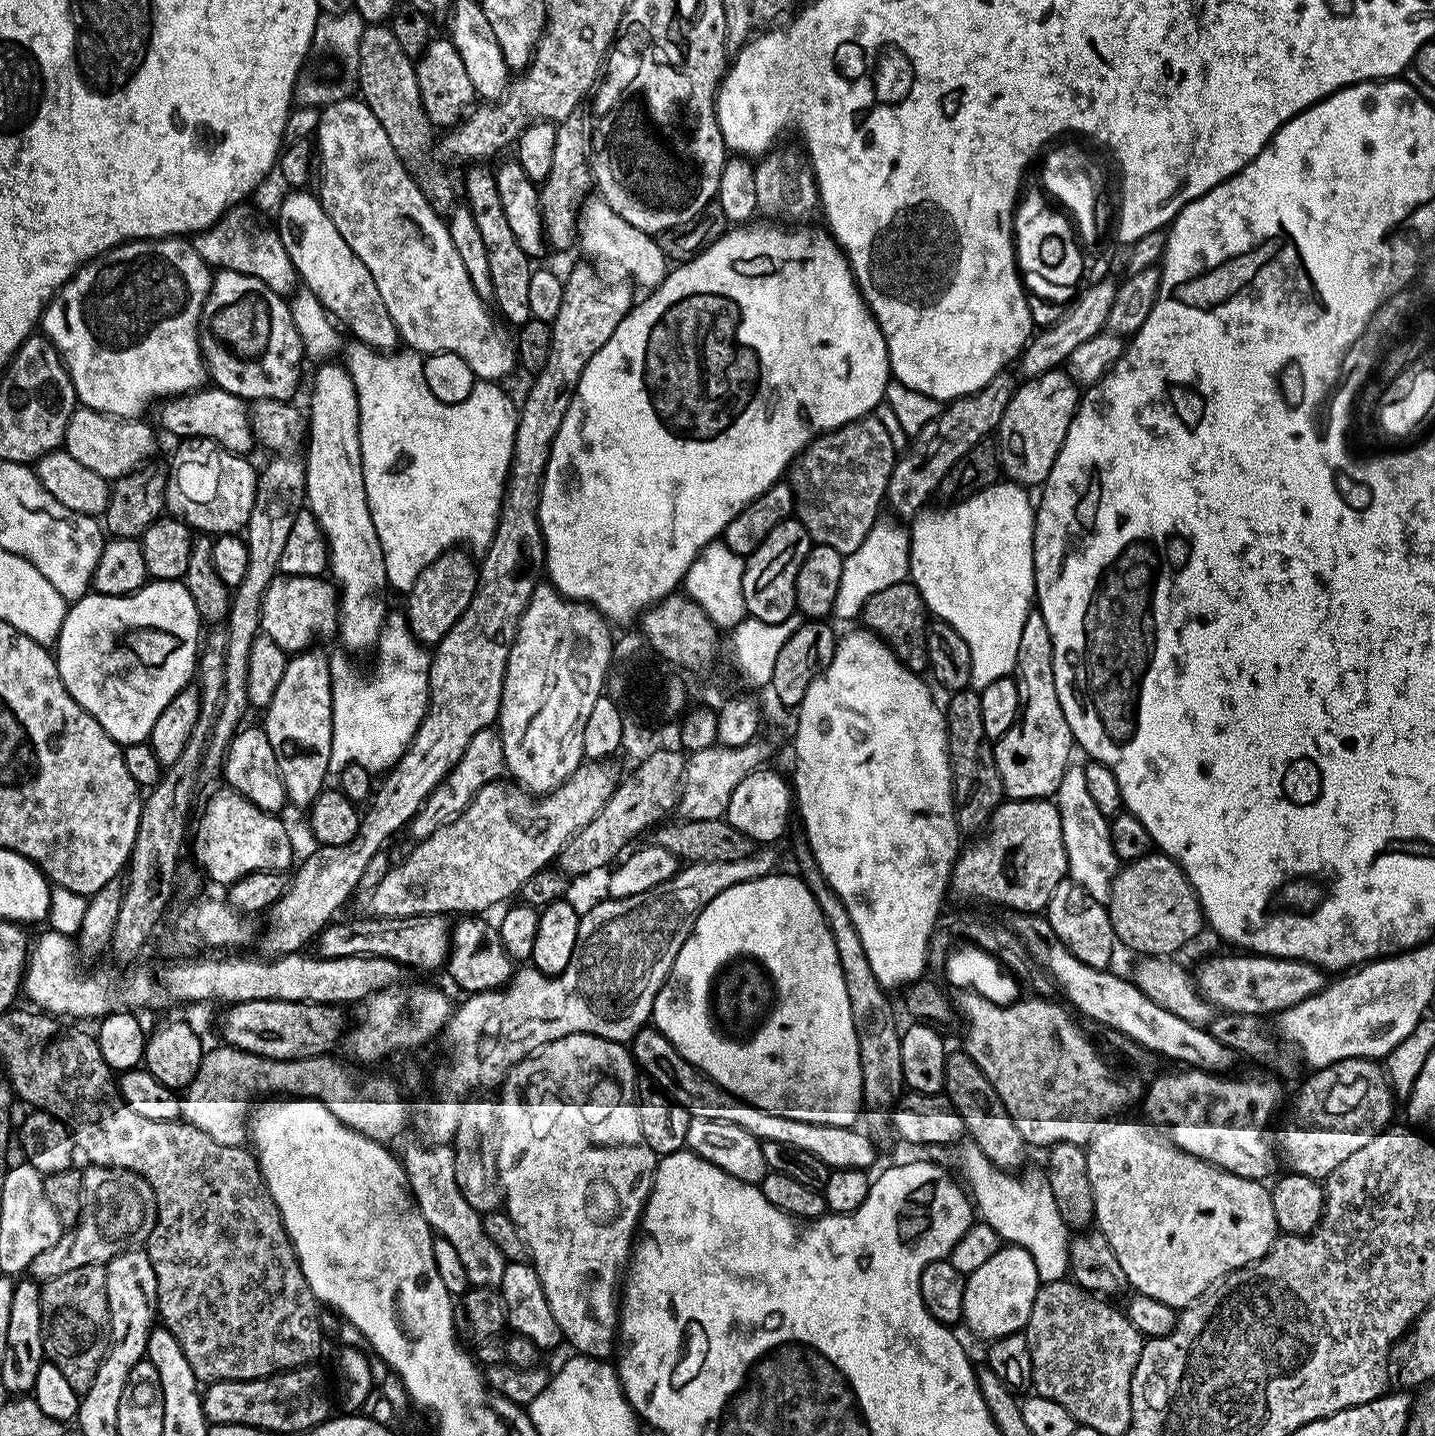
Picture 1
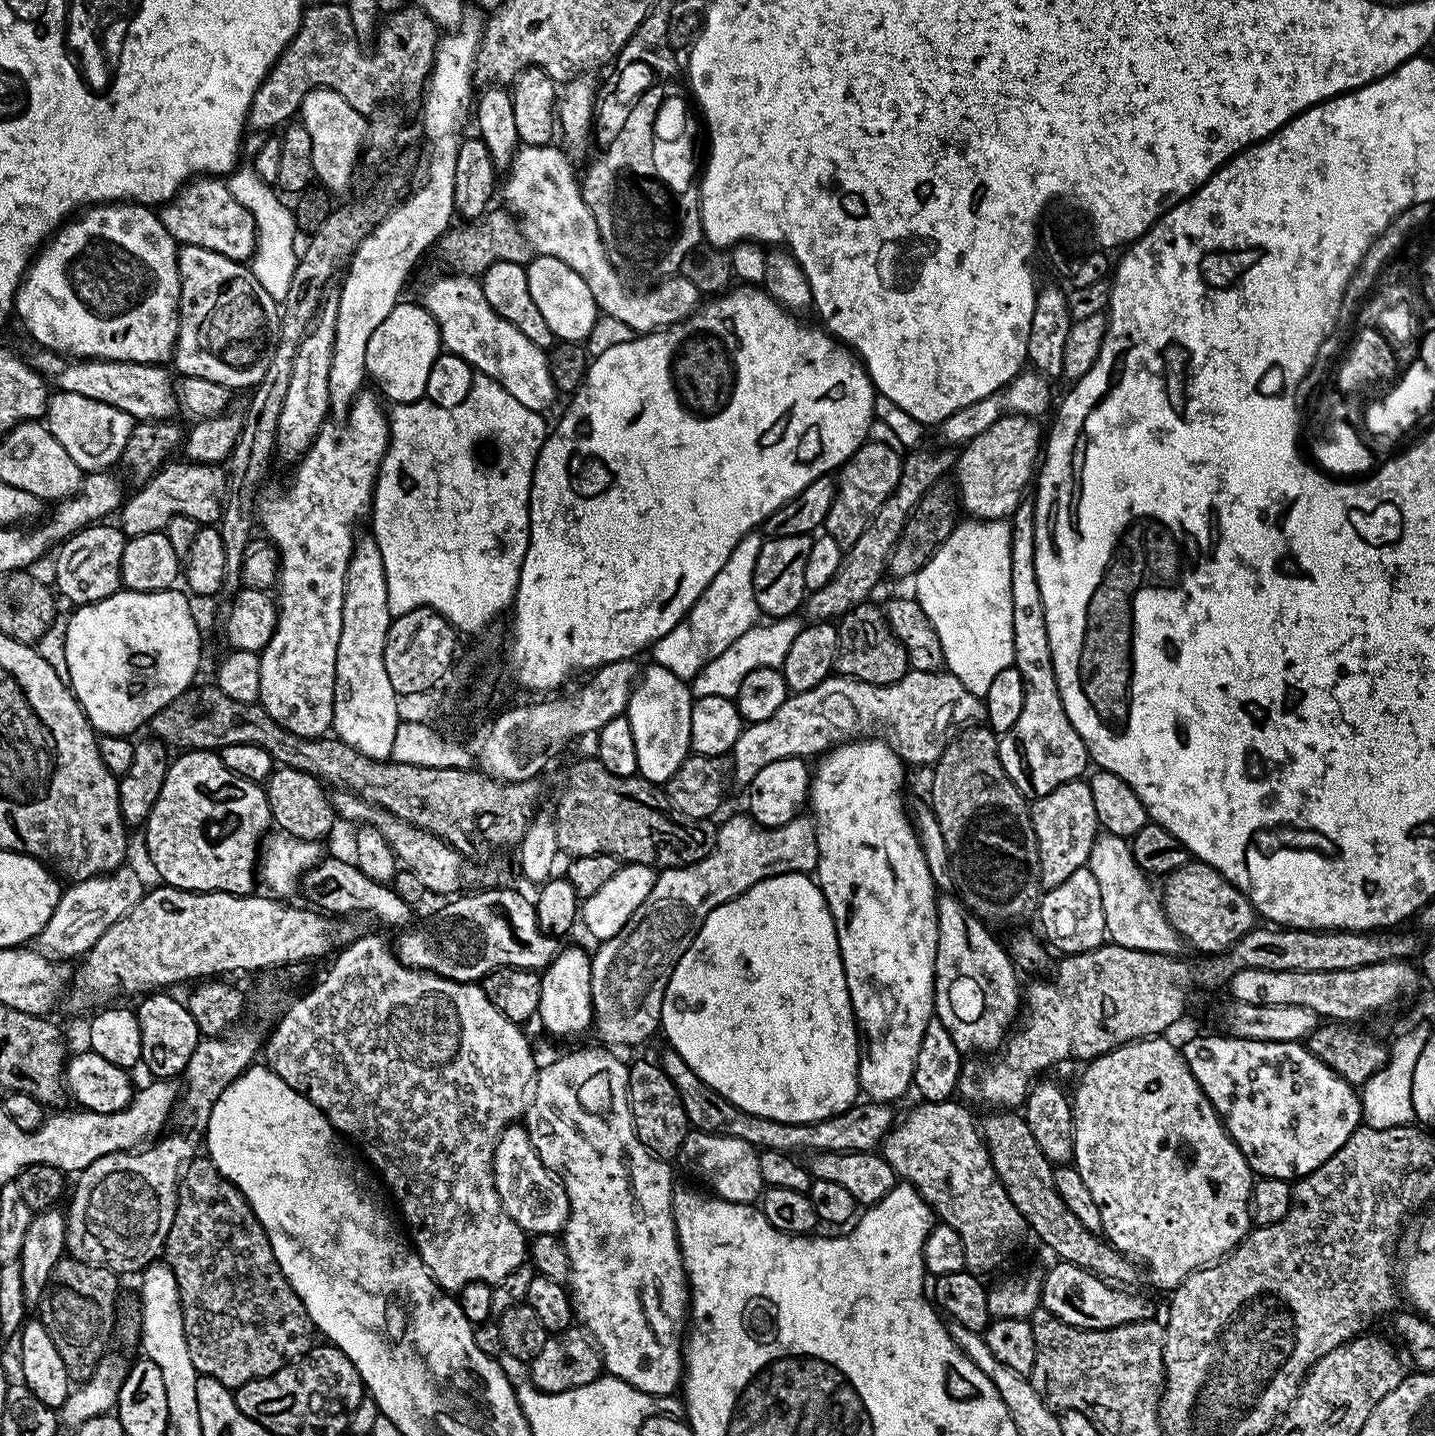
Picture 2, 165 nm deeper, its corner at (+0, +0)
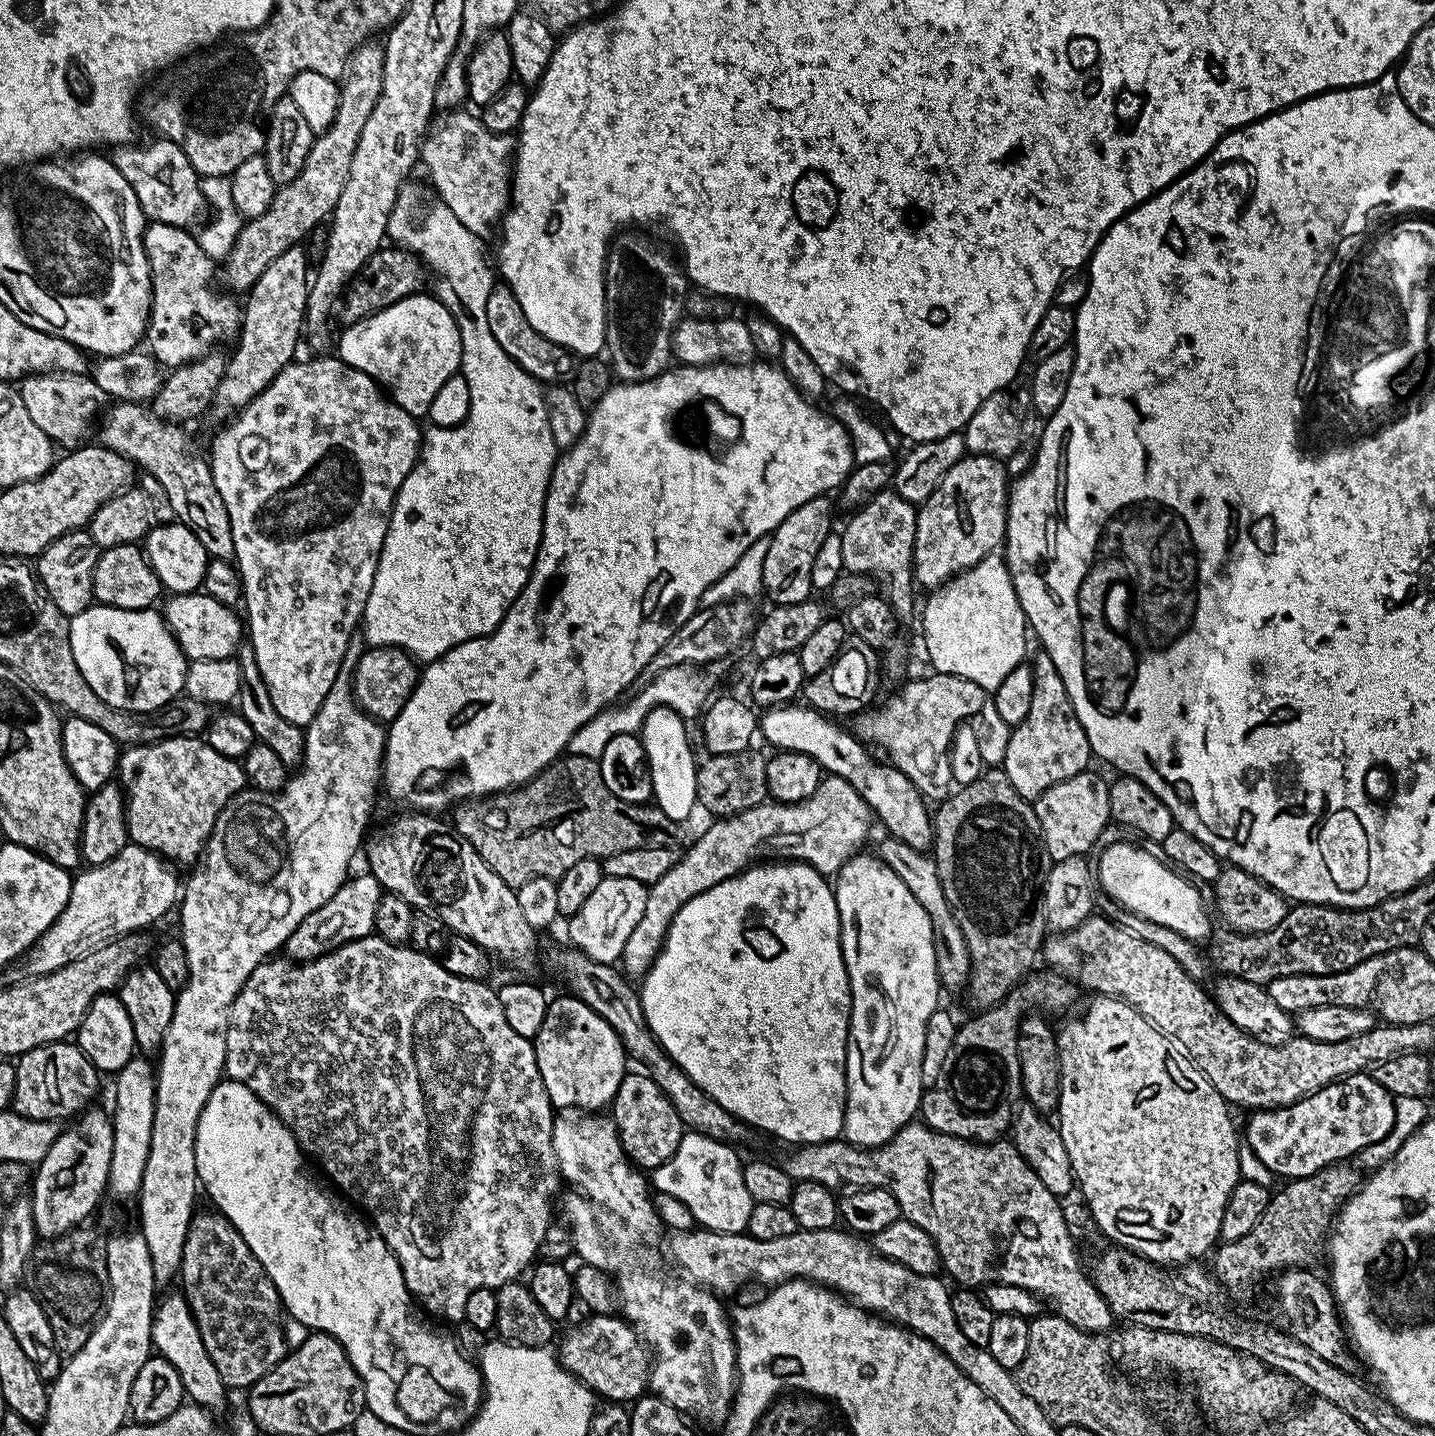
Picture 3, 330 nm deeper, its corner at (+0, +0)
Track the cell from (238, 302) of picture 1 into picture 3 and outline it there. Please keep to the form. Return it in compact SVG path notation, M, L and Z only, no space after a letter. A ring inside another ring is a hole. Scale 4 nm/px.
M149 223L144 230L144 249L152 275L152 310L148 314L146 348L157 364L168 370L181 368L182 365L205 355L211 349L208 348L211 344L216 344L219 340L232 342L239 337L242 319L241 301L232 294L223 296L208 285L212 280L214 262L204 253L199 239L189 229Z

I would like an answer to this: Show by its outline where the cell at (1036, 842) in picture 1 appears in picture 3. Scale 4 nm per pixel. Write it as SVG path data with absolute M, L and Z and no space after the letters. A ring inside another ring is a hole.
M1085 770L1074 778L1066 778L1050 786L1050 790L1043 792L1034 802L1040 837L1044 840L1044 851L1049 861L1089 855L1088 851L1099 842L1104 827L1110 824L1108 786L1107 779L1095 776L1092 770Z

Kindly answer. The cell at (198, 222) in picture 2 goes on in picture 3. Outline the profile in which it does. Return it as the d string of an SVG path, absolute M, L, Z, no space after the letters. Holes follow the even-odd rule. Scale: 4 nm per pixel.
M163 138L155 139L148 145L129 142L113 147L110 152L112 165L126 182L130 182L130 190L134 190L138 206L142 206L149 221L191 229L192 224L199 225L206 216L204 195L200 189L202 178L192 169L190 158L186 158L178 145Z

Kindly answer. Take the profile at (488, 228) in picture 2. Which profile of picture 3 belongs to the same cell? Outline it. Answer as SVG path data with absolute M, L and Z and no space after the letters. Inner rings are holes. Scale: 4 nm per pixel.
M382 246L356 271L356 277L348 285L342 297L342 316L345 325L357 324L375 312L386 310L386 306L394 306L394 302L402 302L402 298L423 293L426 269L423 260L414 252L399 246Z

